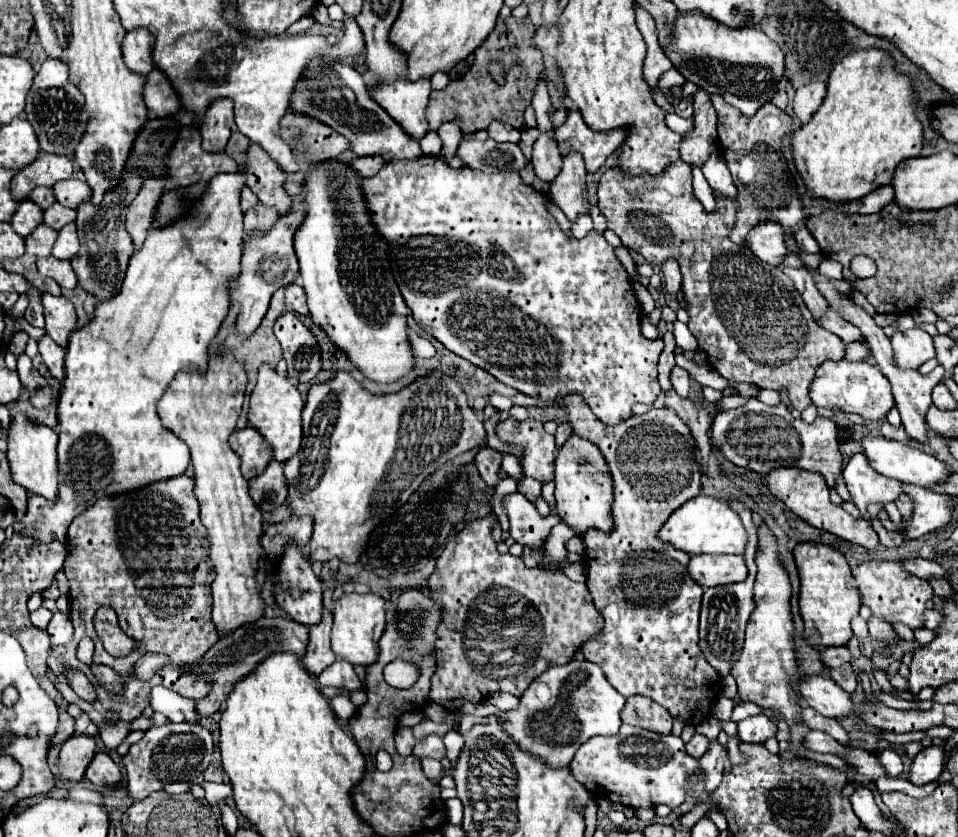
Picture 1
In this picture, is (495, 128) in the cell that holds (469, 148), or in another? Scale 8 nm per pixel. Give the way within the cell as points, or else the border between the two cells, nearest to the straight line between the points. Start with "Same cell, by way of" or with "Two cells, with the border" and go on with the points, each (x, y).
Two cells, with the border (489, 138), (492, 138), (493, 140), (495, 140), (495, 142), (500, 143), (518, 143)

